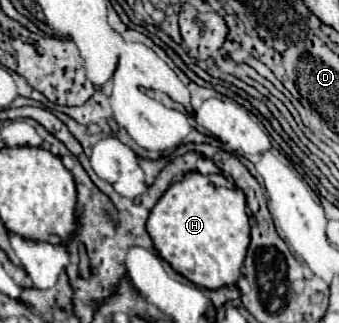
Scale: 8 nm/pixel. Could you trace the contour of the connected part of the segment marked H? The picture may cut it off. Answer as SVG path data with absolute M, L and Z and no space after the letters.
M188 173L160 197L146 227L158 255L194 285L216 291L240 279L250 245L250 219L244 193L224 177Z

